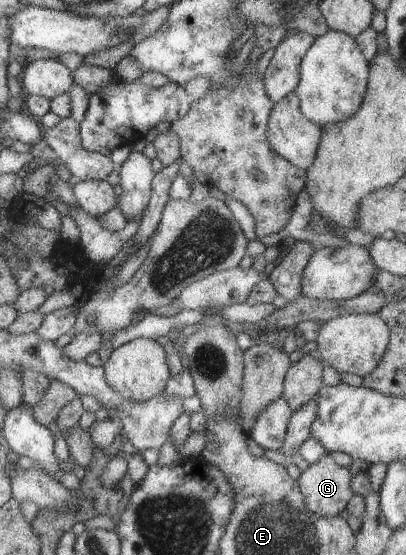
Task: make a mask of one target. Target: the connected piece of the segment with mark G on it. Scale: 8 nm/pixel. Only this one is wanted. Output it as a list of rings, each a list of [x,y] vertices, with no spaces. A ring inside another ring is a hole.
[[[327,452],[302,470],[298,479],[307,510],[320,517],[337,515],[354,495],[349,469],[335,464]]]

